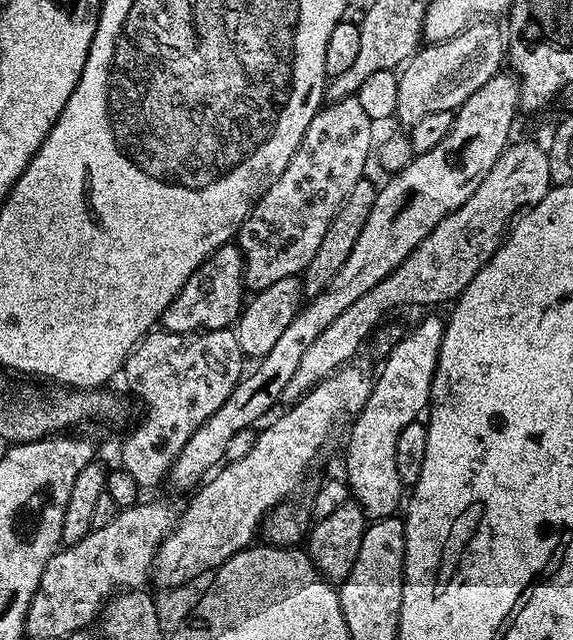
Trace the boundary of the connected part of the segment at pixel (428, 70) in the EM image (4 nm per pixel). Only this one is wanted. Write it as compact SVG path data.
M490 19L478 21L455 38L419 48L418 52L401 66L396 87L396 117L397 120L403 121L403 126L414 125L420 119L424 119L424 115L432 115L432 111L454 113L464 103L464 99L468 99L468 95L484 87L488 79L492 79L500 72L504 65L504 33L501 28L498 30L494 25L495 22Z

